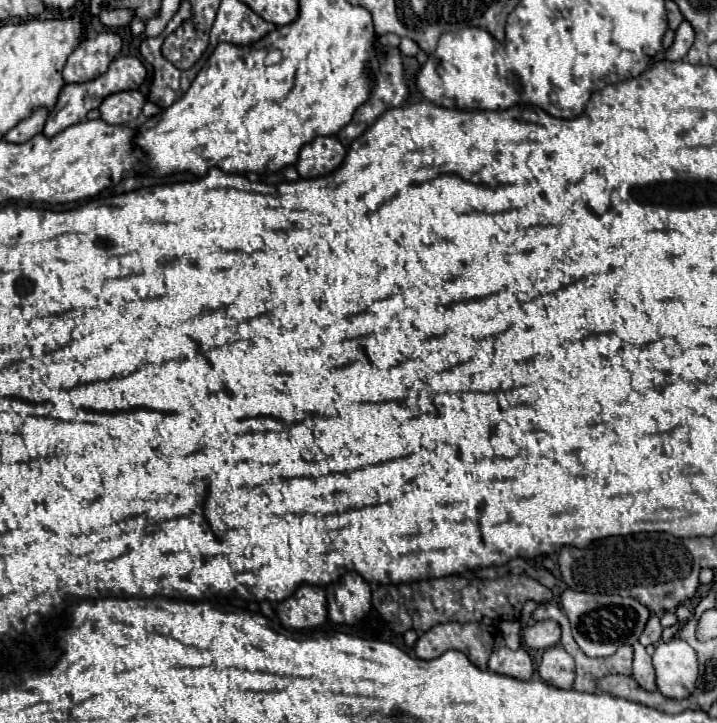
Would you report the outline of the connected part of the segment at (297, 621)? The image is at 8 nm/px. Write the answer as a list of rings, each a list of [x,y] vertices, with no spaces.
[[[304,584],[290,598],[278,604],[276,616],[284,628],[304,630],[326,622],[326,592],[320,586]]]

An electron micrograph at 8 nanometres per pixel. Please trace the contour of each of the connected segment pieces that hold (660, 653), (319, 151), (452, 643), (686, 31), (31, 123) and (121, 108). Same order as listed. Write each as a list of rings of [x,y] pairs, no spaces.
[[[672,638],[670,642],[660,642],[652,656],[652,664],[662,696],[682,700],[696,690],[698,662],[694,650],[684,640]]]
[[[318,136],[300,150],[296,170],[302,178],[318,178],[334,172],[344,160],[346,148],[336,136]]]
[[[446,622],[446,624],[436,624],[428,632],[420,634],[420,638],[414,644],[414,650],[416,658],[420,660],[438,658],[446,650],[460,650],[468,656],[468,660],[476,668],[486,670],[494,644],[496,638],[484,624]]]
[[[684,20],[684,22],[676,28],[676,32],[674,32],[674,42],[672,42],[670,48],[664,50],[664,52],[666,52],[664,56],[666,56],[668,60],[682,60],[682,58],[686,56],[686,52],[690,50],[692,42],[694,42],[694,30],[692,30],[692,26]]]
[[[36,108],[36,110],[32,112],[32,116],[24,118],[22,122],[18,122],[18,124],[16,124],[16,126],[14,126],[14,128],[12,128],[4,138],[10,140],[10,142],[18,142],[18,144],[30,140],[30,136],[42,132],[48,114],[50,114],[48,108]]]
[[[124,90],[110,94],[100,104],[100,114],[108,124],[136,124],[142,114],[146,98],[140,90]]]

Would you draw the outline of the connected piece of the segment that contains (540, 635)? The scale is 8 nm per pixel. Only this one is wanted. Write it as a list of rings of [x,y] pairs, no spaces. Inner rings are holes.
[[[544,620],[536,622],[534,626],[522,626],[520,638],[532,650],[546,650],[560,642],[560,628],[552,620]]]

